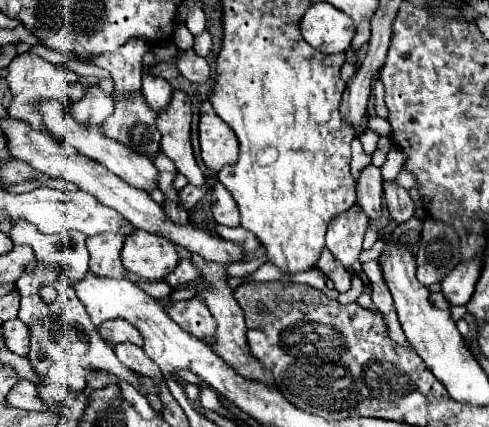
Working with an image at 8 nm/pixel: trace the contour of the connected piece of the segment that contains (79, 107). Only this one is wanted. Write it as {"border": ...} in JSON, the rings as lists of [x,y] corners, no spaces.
{"border":[[[90,84],[84,96],[72,104],[70,114],[74,118],[106,118],[114,110],[114,98],[106,94],[98,84]]]}

